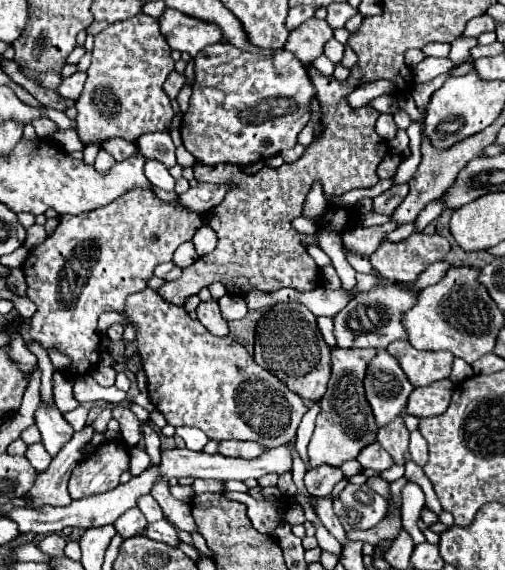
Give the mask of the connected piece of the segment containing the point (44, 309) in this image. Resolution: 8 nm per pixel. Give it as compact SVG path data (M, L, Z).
M131 188L119 200L109 206L95 208L77 216L59 216L59 224L55 232L37 248L33 248L21 266L27 280L27 296L37 304L35 316L29 320L21 320L21 334L25 338L33 338L43 344L43 348L57 348L67 354L73 364L73 374L93 372L99 364L99 332L97 318L107 310L123 310L125 298L131 292L139 292L147 286L147 280L153 276L153 270L161 262L171 262L173 252L187 240L195 236L195 232L203 226L203 216L199 212L191 212L179 204L179 200L163 202L149 188Z

